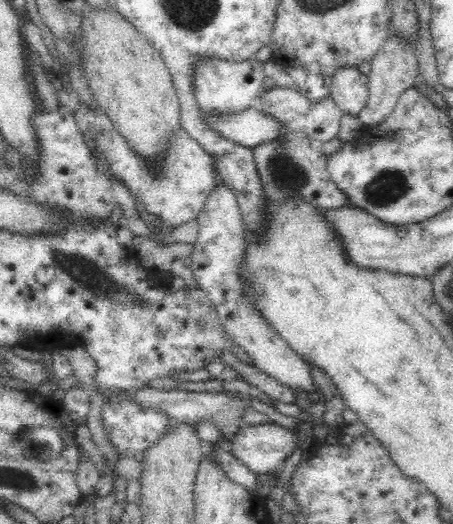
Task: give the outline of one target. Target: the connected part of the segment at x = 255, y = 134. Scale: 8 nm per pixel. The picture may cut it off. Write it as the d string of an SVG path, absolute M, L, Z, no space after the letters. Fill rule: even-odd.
M256 106L237 114L227 114L223 118L206 112L203 112L203 115L215 131L249 149L284 133L282 132L283 122L265 114Z

